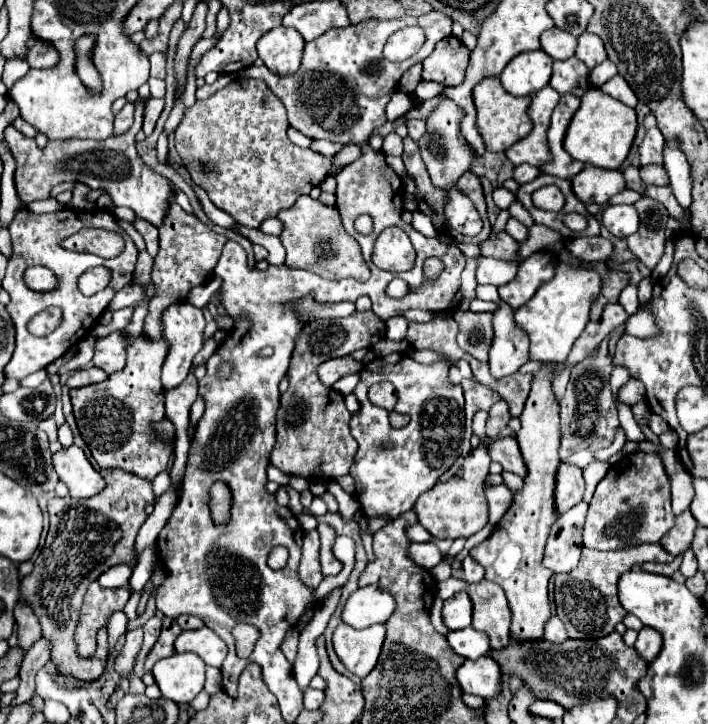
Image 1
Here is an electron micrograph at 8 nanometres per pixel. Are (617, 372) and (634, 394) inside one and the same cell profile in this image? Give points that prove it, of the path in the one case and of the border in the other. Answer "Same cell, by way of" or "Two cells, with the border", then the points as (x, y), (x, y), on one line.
Two cells, with the border (616, 396), (618, 394), (618, 391), (620, 390), (620, 387), (623, 387), (631, 378)

